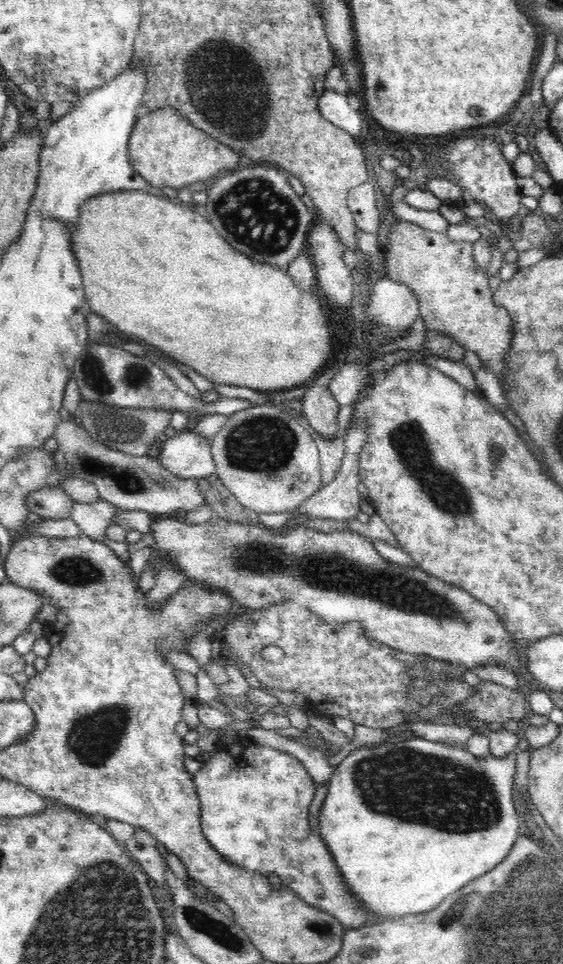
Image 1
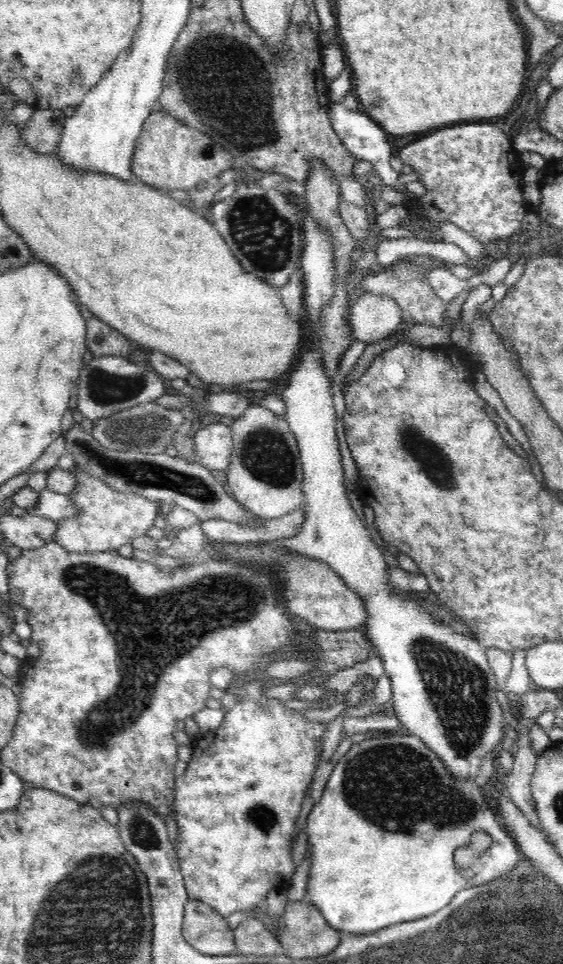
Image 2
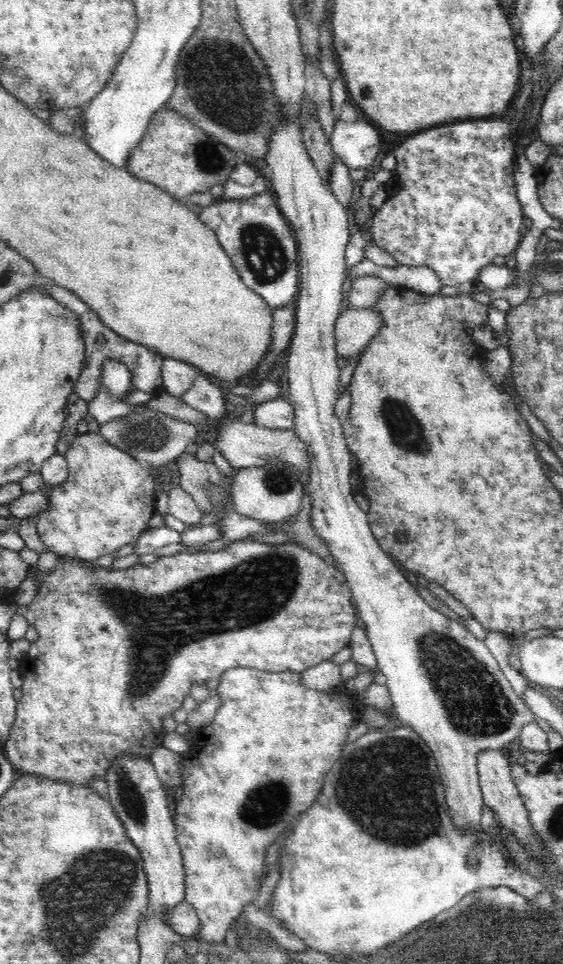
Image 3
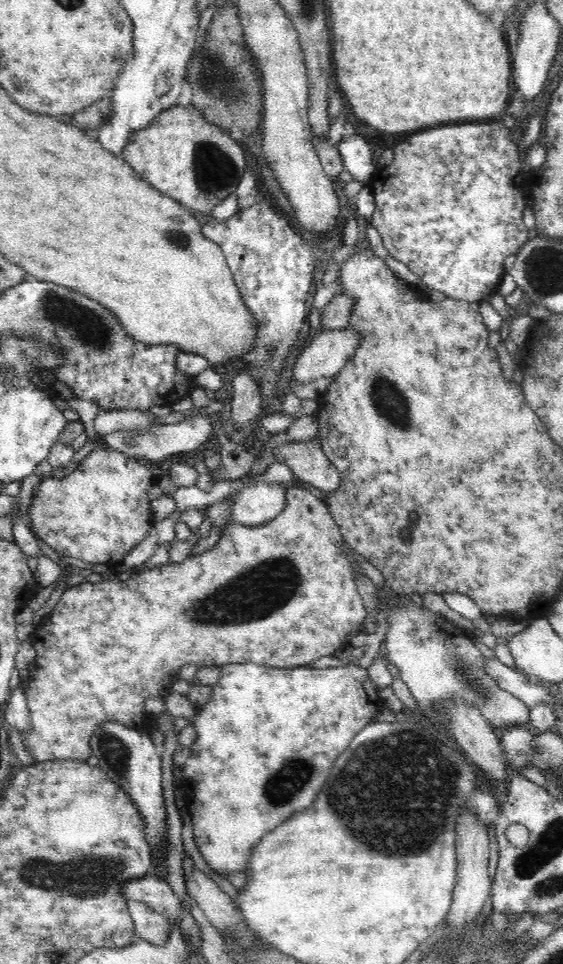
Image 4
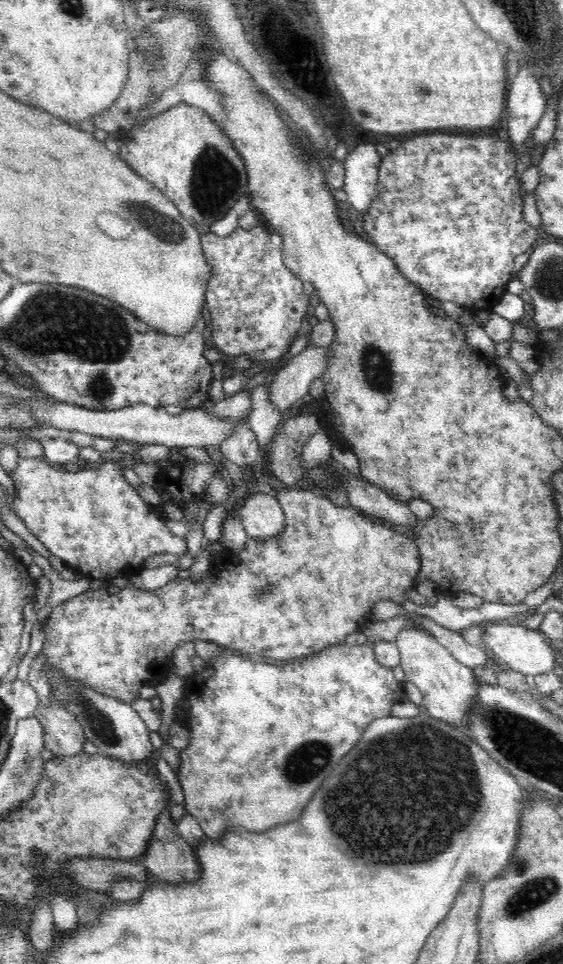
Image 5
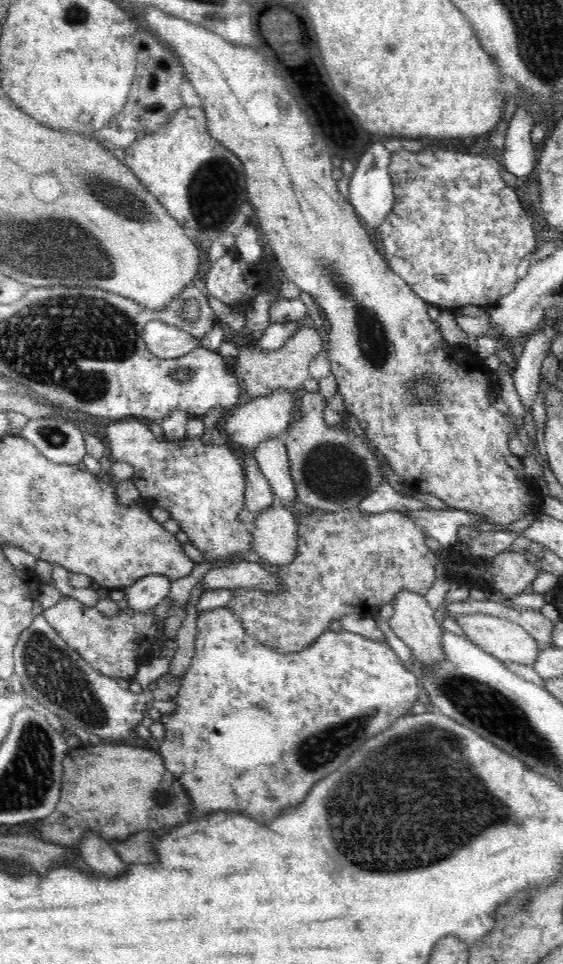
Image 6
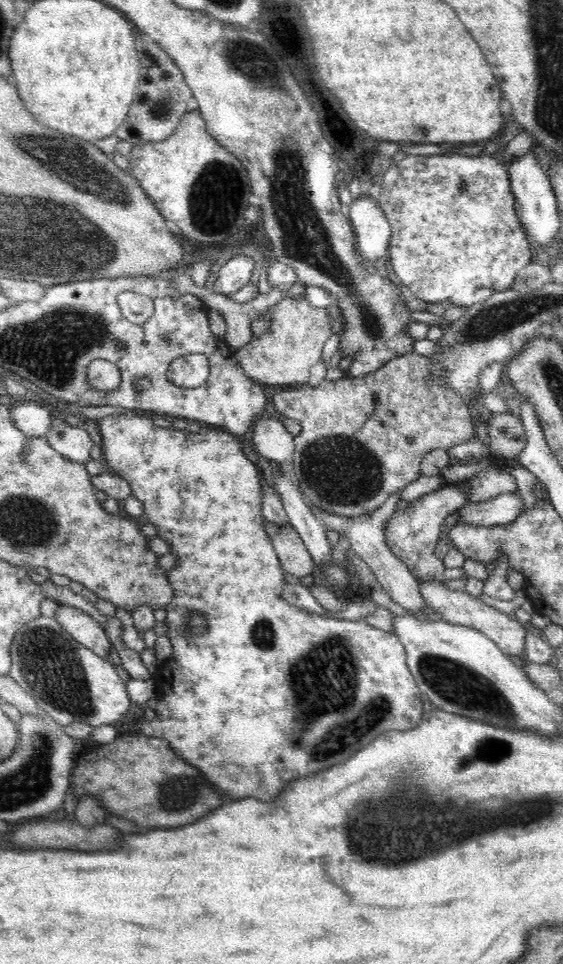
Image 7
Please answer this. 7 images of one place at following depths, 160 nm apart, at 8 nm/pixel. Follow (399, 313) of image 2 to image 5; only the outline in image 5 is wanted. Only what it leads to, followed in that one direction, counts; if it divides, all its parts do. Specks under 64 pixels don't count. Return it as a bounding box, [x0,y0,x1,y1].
[270,346,328,415]

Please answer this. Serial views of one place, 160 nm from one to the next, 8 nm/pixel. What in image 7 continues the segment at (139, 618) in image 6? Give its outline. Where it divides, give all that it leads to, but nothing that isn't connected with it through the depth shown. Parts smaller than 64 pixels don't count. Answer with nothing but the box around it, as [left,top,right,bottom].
[55,605,113,660]

